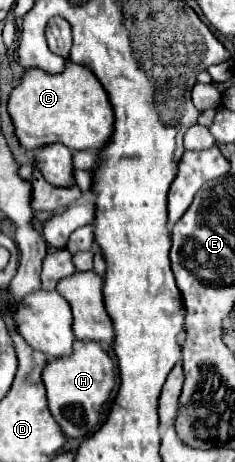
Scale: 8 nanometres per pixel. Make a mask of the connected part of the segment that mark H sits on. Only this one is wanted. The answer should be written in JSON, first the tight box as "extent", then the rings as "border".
{"extent":[42,340,114,438],"border":[[[76,340],[70,356],[50,358],[42,370],[42,382],[46,386],[48,408],[54,420],[60,424],[64,436],[84,438],[94,434],[100,426],[102,410],[114,388],[114,364],[98,342]]]}

